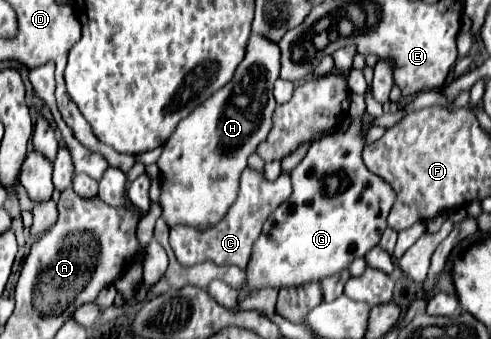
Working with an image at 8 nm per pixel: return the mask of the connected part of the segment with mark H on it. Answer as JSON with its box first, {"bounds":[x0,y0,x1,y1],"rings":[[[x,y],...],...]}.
{"bounds":[156,34,278,230],"rings":[[[252,34],[244,62],[236,68],[232,82],[196,106],[196,110],[180,120],[176,130],[168,136],[156,164],[162,176],[162,218],[170,228],[184,224],[196,230],[206,230],[226,216],[236,200],[238,178],[246,168],[248,156],[256,152],[258,144],[264,142],[272,130],[272,114],[276,108],[272,88],[278,70],[278,44]]]}

